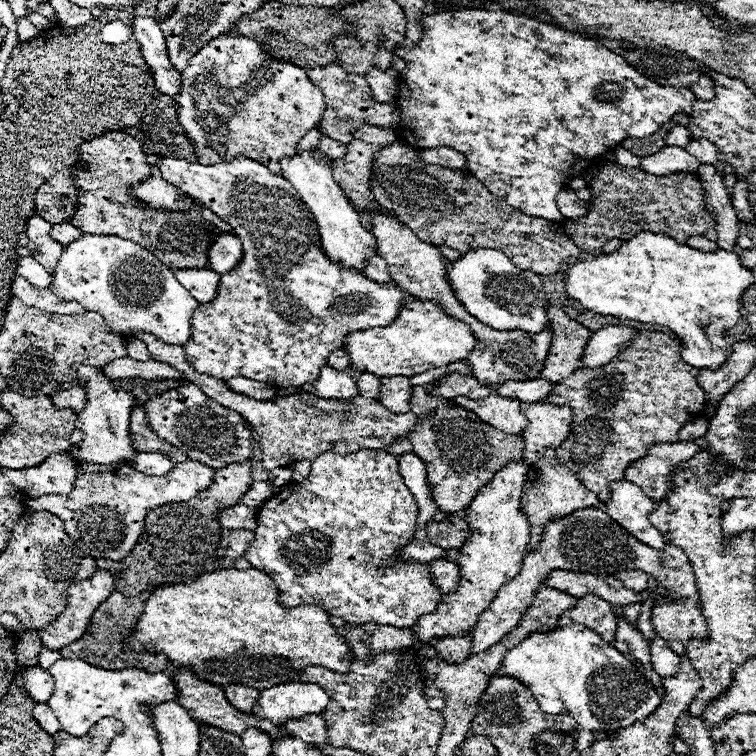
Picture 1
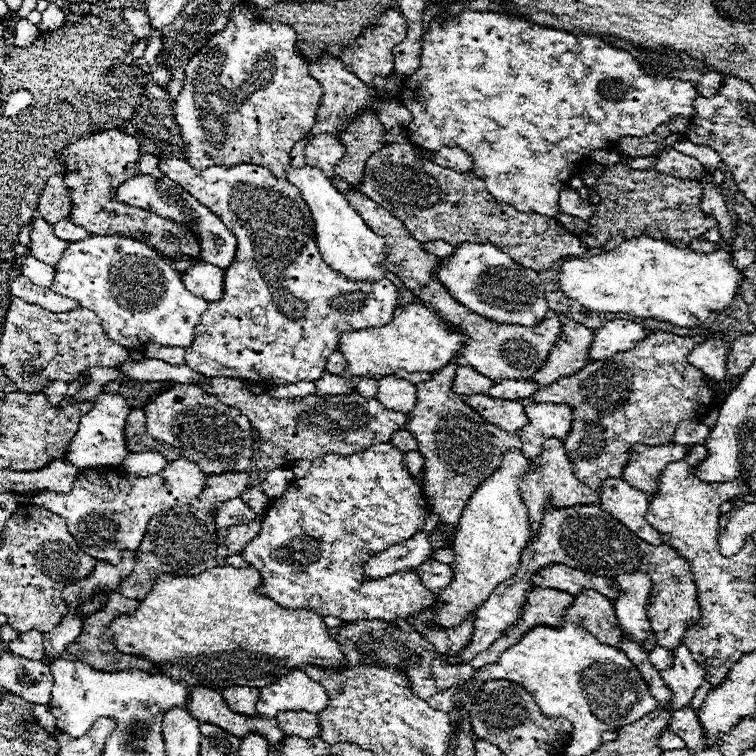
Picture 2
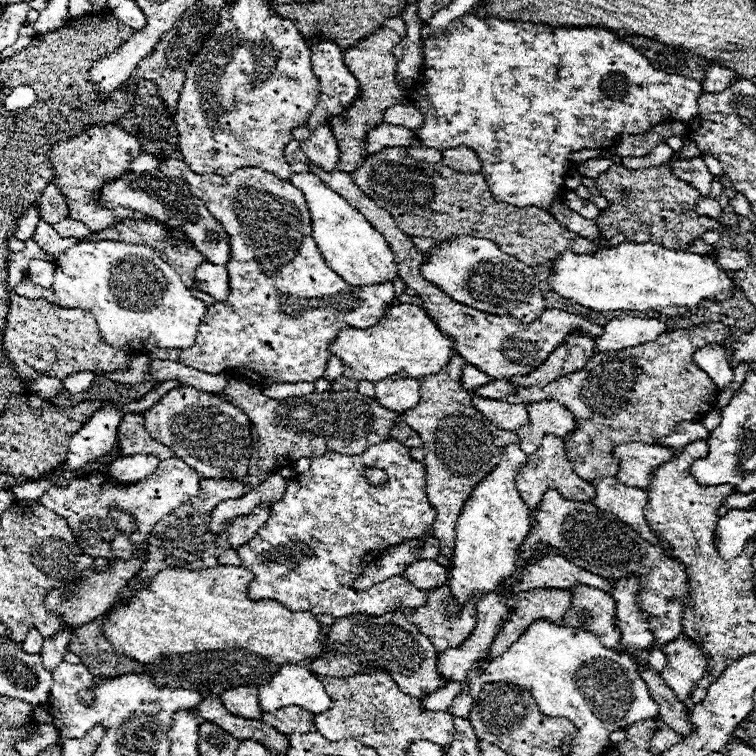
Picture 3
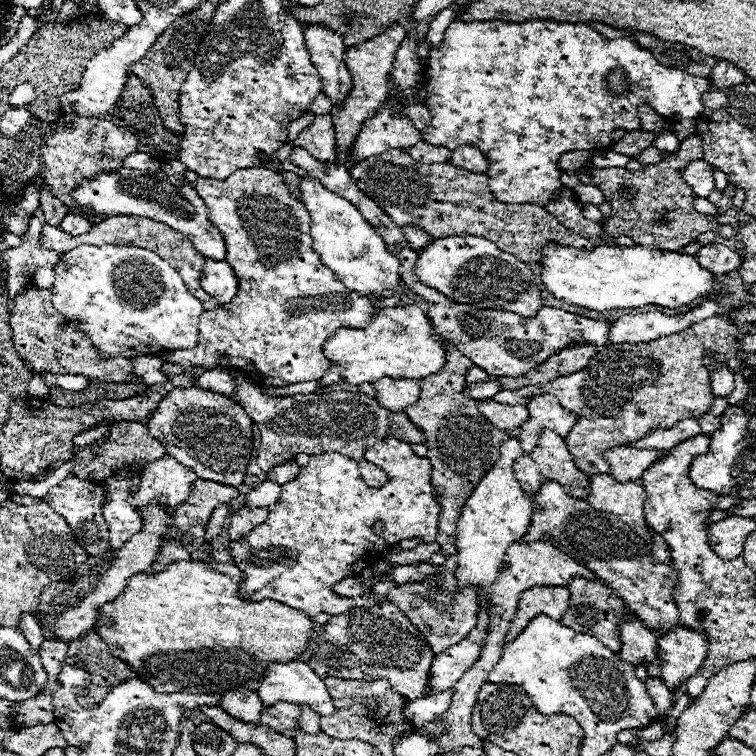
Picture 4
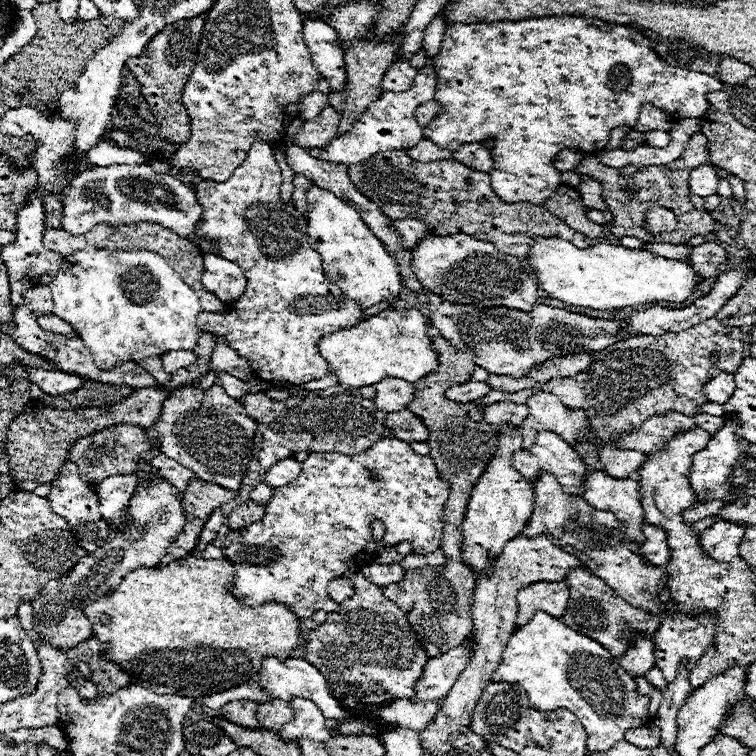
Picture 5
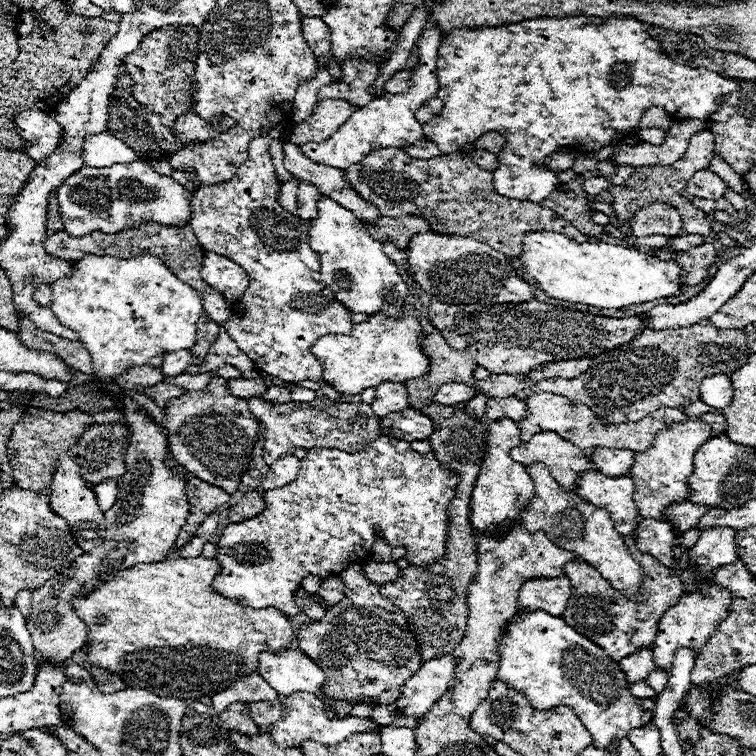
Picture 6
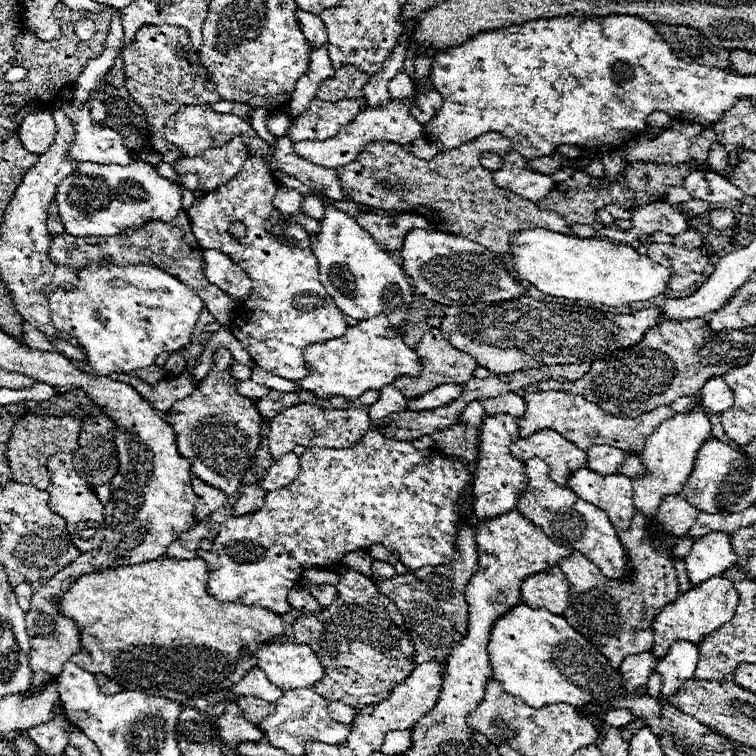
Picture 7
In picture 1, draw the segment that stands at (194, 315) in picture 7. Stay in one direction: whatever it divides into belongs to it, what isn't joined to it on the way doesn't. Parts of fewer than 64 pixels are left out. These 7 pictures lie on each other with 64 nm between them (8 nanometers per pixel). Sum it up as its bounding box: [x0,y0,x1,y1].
[52,234,200,346]

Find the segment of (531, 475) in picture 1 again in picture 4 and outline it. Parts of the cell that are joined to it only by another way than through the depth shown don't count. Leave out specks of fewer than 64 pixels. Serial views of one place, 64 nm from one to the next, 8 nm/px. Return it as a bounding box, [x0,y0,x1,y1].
[514,430,590,500]

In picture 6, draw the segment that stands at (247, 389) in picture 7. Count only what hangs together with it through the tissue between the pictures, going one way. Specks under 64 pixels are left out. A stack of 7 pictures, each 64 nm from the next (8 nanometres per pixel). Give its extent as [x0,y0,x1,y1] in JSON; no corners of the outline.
[228,378,267,398]

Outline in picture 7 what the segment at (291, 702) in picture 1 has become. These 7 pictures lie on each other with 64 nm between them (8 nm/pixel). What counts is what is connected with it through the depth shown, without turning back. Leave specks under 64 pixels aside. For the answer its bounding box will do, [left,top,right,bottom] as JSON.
[256,644,324,692]

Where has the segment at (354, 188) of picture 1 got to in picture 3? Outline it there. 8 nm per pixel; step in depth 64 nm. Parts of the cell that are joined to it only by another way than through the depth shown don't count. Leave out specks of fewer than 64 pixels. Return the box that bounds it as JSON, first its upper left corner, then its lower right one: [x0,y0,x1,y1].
[332,16,406,172]

